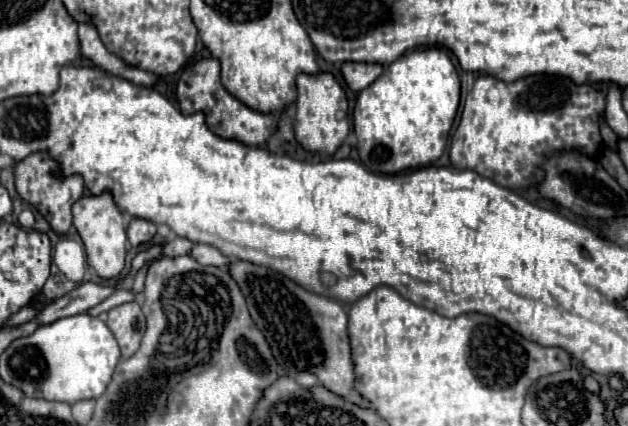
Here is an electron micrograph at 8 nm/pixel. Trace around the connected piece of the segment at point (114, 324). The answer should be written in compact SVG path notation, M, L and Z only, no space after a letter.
M127 302L111 308L107 314L109 314L107 326L119 342L121 356L123 358L133 356L145 334L145 316L141 312L141 306L137 302Z

